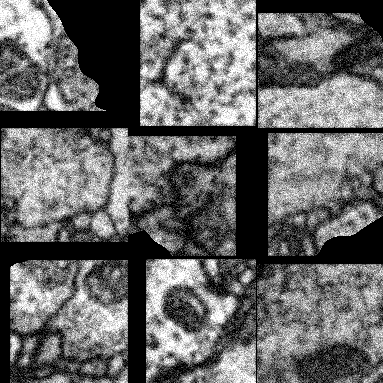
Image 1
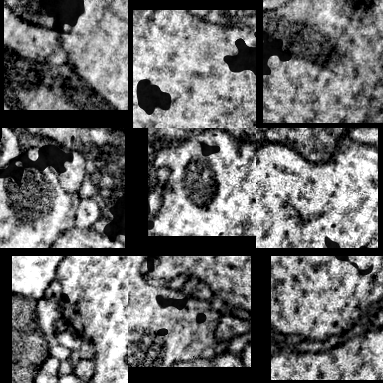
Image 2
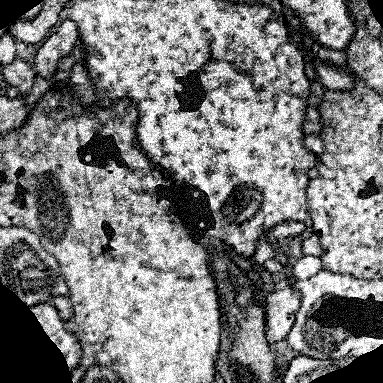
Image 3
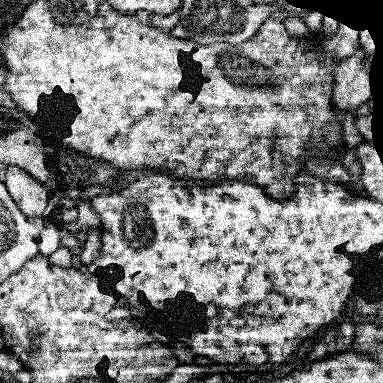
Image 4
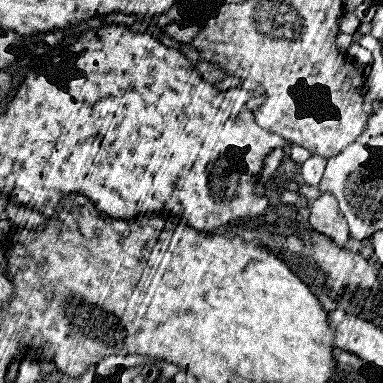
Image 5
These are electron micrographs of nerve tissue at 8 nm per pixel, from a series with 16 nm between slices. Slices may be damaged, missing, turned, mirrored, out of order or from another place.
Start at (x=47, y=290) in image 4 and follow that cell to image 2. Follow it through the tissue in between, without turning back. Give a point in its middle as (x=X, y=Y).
(x=131, y=334)

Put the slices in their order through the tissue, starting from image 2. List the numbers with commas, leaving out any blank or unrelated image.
2, 5, 1, 3, 4

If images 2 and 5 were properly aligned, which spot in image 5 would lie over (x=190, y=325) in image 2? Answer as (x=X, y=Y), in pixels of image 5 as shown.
(x=223, y=37)

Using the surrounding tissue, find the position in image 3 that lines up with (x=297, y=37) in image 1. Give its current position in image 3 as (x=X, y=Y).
(x=267, y=332)

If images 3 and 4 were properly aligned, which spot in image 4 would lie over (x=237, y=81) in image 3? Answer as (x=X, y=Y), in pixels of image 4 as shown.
(x=239, y=297)

